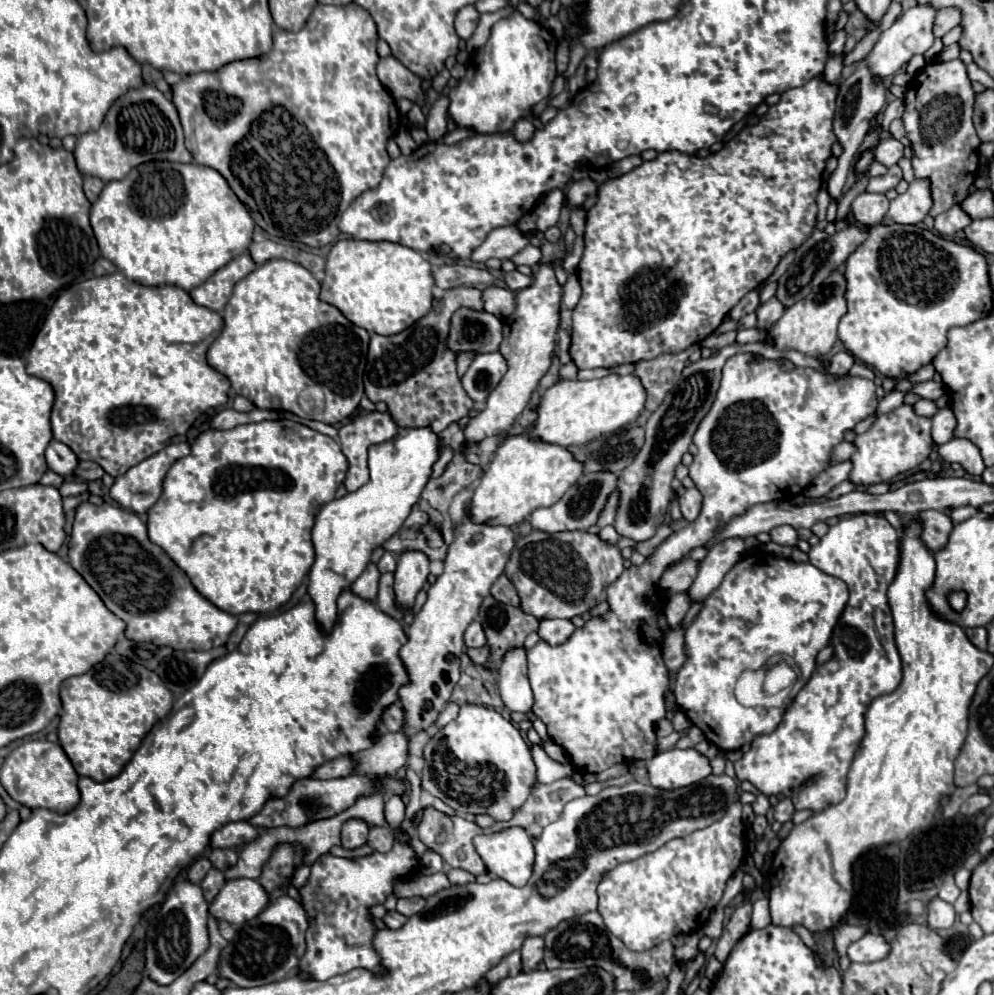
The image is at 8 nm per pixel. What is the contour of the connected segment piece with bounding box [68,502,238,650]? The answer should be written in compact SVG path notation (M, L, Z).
M82 502L76 510L70 542L68 560L82 574L82 578L98 592L110 612L126 622L126 638L136 642L152 642L158 646L170 646L174 650L210 650L224 646L238 620L224 610L218 610L206 600L190 582L190 578L172 562L172 558L156 544L148 540L146 524L130 510L116 508L112 504L90 504Z

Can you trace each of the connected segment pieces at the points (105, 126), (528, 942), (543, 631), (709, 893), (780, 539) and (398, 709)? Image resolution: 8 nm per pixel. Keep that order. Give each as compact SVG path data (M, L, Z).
M154 86L128 90L110 106L100 130L78 136L74 160L82 174L96 176L102 182L122 180L134 166L150 160L192 162L192 154L184 146L184 134L176 106Z
M530 936L524 940L522 944L522 964L524 964L524 972L534 970L538 966L538 962L544 956L544 938L542 936Z
M542 620L538 634L550 646L558 646L574 634L574 624L570 620Z
M734 802L724 818L714 822L712 826L696 830L684 838L674 838L652 854L646 854L632 862L624 862L614 870L604 872L598 882L598 912L604 918L606 928L616 938L620 938L628 950L636 952L646 952L676 934L700 930L706 924L710 910L720 902L728 878L740 868L744 856L742 832L742 804Z
M776 526L770 530L770 538L772 542L776 544L782 544L782 546L796 546L798 542L798 534L792 526Z
M396 702L396 704L390 706L390 708L386 710L386 714L382 716L382 724L378 725L378 731L380 733L400 732L400 730L404 730L404 724L406 724L404 708L402 708L400 702Z

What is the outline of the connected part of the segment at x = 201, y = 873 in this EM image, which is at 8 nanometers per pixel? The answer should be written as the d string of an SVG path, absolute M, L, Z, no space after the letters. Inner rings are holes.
M198 858L198 860L190 866L190 870L188 870L188 880L190 880L192 884L200 884L202 878L206 876L206 872L208 872L210 868L212 868L212 864L210 864L208 858Z

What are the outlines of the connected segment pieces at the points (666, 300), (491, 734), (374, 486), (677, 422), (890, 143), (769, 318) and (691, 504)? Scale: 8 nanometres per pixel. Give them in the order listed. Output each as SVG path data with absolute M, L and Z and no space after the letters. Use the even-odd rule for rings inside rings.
M816 76L810 82L806 82L800 88L792 88L782 92L782 100L774 106L770 106L770 114L766 114L756 126L746 126L738 136L734 136L730 142L724 144L720 152L714 152L706 158L698 156L686 156L678 152L666 152L658 154L656 160L644 162L642 166L634 168L632 172L606 180L598 186L598 200L596 204L586 212L586 232L584 232L584 256L578 264L578 276L582 284L582 298L572 310L572 344L570 344L570 358L576 364L578 370L586 368L614 368L626 362L640 362L640 360L652 360L660 354L668 352L682 352L688 346L702 342L706 336L710 336L724 320L724 316L740 302L740 298L760 286L778 266L780 258L792 250L798 248L814 230L816 226L816 196L822 186L822 172L826 168L828 158L832 156L832 144L836 142L836 134L832 130L834 120L834 108L836 108L836 96L838 86L824 80L824 76ZM636 276L644 276L644 284L630 284Z
M462 704L458 716L440 728L424 748L422 788L446 802L460 814L490 814L494 820L506 820L530 796L536 784L536 766L522 732L500 712L480 704Z
M398 428L396 436L368 448L370 480L356 492L322 506L312 528L316 562L308 578L308 594L316 604L316 618L322 630L330 630L336 614L338 594L350 586L368 566L374 548L382 546L396 534L414 502L418 502L432 466L440 456L440 436L430 428Z
M730 344L726 348L720 348L716 354L708 356L708 358L700 358L698 362L692 362L690 366L686 366L682 370L682 376L680 380L674 384L674 388L666 394L664 402L648 416L646 420L646 426L644 426L644 432L646 432L646 438L644 438L644 446L640 448L640 452L636 454L634 462L620 472L620 478L618 478L618 508L616 508L616 518L614 518L614 530L620 534L620 536L626 536L630 540L636 540L636 542L642 542L642 540L648 540L656 534L656 528L664 522L666 518L666 512L668 512L668 504L672 500L672 480L674 480L674 470L676 466L680 464L682 456L688 452L688 446L692 444L692 436L700 424L700 420L708 414L712 402L714 402L714 396L718 392L718 386L720 386L720 376L722 376L722 366L724 362L738 354L738 352L748 352L748 350L754 350L754 352L762 352L760 348L764 348L766 352L766 346L752 346L752 344Z
M888 138L888 140L882 140L876 150L874 150L874 156L878 162L882 162L884 166L894 166L904 154L904 146L902 142L898 142L896 138Z
M772 296L768 302L764 302L756 310L756 314L758 314L758 328L770 330L770 326L784 314L784 306L782 306L782 302L776 296Z
M696 488L686 490L684 496L680 498L680 508L682 508L682 516L688 522L696 520L698 514L700 514L700 510L702 510L702 494Z

